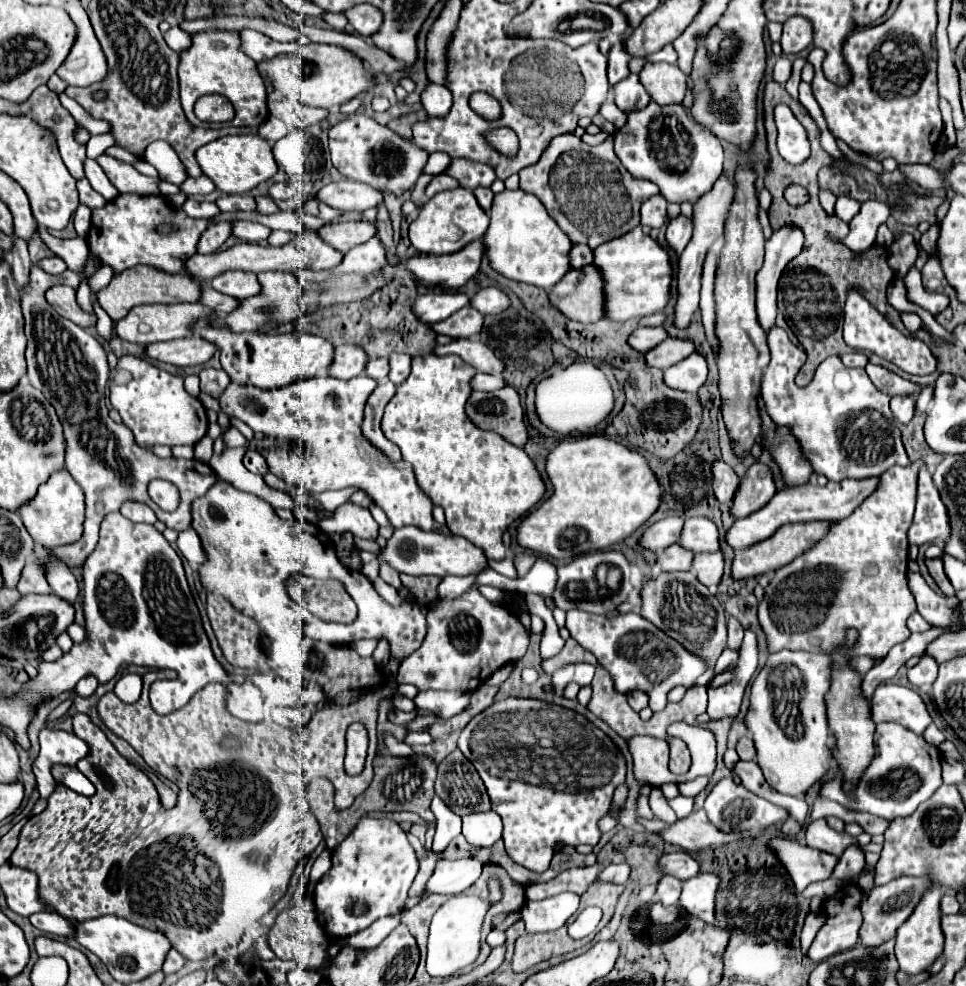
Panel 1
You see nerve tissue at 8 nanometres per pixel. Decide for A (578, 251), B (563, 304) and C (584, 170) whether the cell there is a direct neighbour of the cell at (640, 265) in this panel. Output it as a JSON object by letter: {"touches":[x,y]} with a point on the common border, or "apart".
{"A":{"touches":[593,255]},"B":{"touches":[603,287]},"C":{"touches":[616,238]}}

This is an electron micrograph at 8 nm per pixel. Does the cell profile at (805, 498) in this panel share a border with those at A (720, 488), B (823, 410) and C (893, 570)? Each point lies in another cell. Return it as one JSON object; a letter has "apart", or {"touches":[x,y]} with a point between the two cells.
{"A":"apart","B":{"touches":[853,478]},"C":{"touches":[860,503]}}

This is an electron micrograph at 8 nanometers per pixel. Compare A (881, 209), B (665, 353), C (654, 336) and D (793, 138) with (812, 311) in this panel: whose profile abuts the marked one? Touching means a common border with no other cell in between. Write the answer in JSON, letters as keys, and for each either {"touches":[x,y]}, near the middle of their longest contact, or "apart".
{"A":{"touches":[850,249]},"B":"apart","C":"apart","D":{"touches":[806,132]}}

